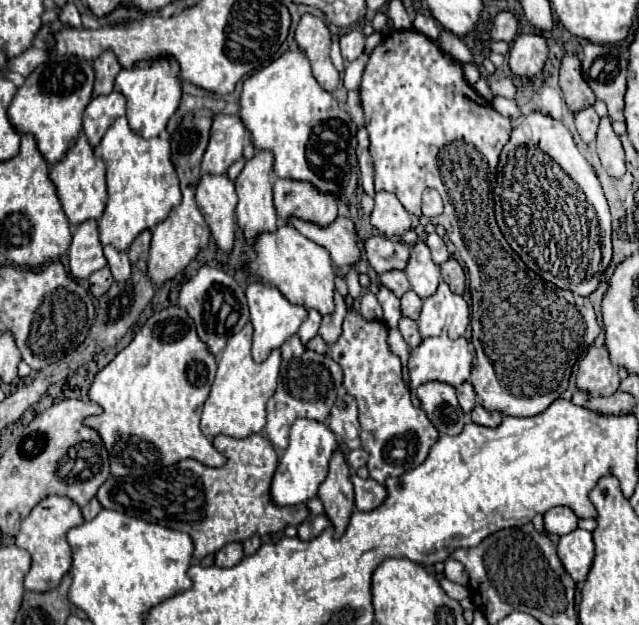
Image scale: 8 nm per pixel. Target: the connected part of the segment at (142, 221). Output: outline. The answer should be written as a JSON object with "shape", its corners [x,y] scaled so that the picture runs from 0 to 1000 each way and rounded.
{"shape":[[[185,187],[160,219],[156,232],[147,235],[147,245],[166,258],[169,296],[169,325],[153,354],[156,389],[194,402],[219,370],[238,366],[285,322],[279,280],[266,254],[266,226],[254,219],[225,222],[203,206],[197,187]]]}

